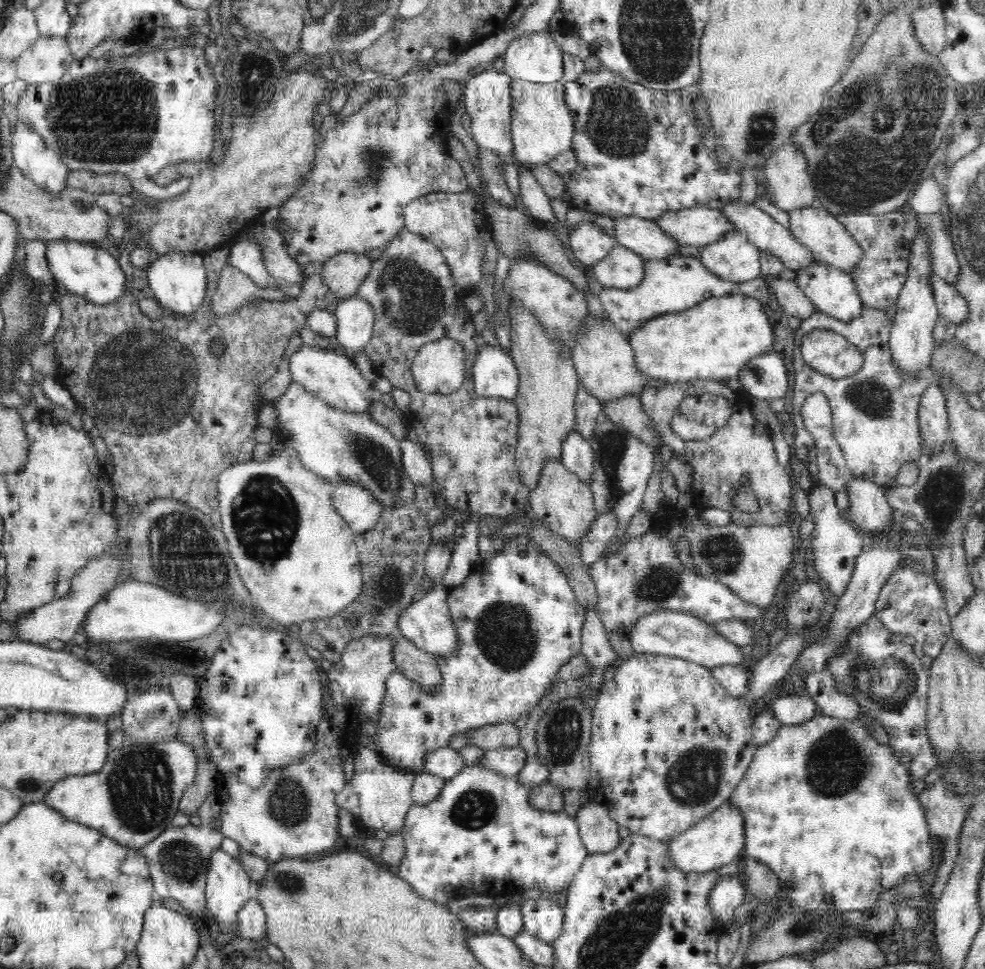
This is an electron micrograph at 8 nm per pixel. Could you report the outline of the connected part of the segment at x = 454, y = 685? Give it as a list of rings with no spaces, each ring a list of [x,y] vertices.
[[[526,533],[512,536],[502,547],[500,554],[480,560],[462,584],[450,588],[447,603],[460,646],[454,654],[438,658],[442,671],[438,688],[426,693],[398,670],[385,682],[380,718],[375,724],[378,744],[373,748],[386,765],[417,774],[426,756],[447,747],[455,735],[526,716],[546,694],[560,668],[580,652],[585,613],[559,564],[540,552]]]

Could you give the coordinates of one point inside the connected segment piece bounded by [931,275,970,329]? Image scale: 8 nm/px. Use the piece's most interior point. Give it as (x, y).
(953, 309)

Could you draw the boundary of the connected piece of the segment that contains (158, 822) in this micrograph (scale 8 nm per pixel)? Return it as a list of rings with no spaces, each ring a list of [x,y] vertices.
[[[178,741],[154,742],[154,744],[126,743],[118,750],[109,752],[107,764],[96,773],[82,776],[69,776],[54,784],[53,790],[43,801],[46,805],[62,813],[70,821],[98,829],[104,836],[110,837],[130,849],[138,850],[150,840],[158,838],[179,811],[179,801],[185,791],[194,783],[198,760],[192,747]]]

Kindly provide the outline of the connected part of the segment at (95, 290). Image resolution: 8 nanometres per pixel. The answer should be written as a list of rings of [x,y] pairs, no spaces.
[[[67,239],[54,240],[48,242],[46,257],[58,290],[84,296],[89,302],[98,305],[114,303],[125,294],[127,281],[124,270],[110,255],[106,245],[90,246]]]

